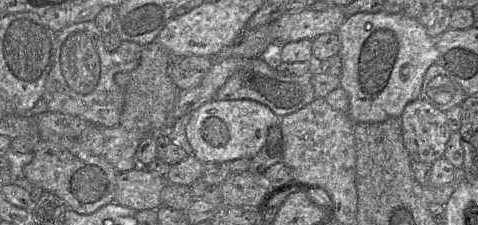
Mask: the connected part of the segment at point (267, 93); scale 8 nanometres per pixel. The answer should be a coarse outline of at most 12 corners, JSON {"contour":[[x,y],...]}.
{"contour":[[253,58],[213,100],[253,100],[281,118],[316,98],[314,71],[281,75]]}

